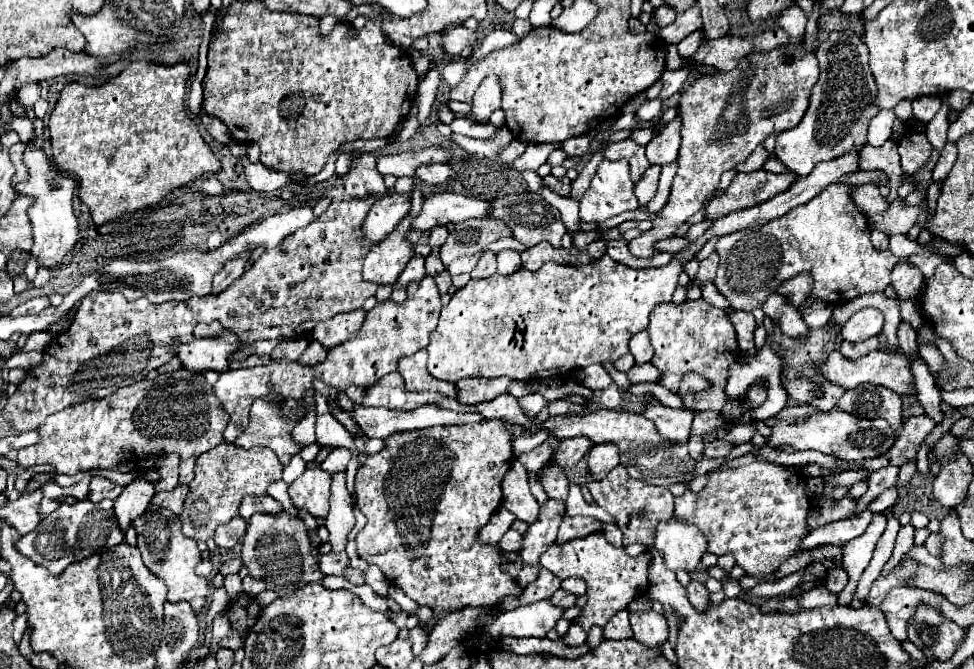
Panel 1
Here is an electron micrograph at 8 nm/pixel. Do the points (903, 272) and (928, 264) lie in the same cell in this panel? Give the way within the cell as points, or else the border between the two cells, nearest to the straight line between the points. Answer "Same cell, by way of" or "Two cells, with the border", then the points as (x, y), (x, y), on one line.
Two cells, with the border (903, 260), (910, 262), (911, 264), (914, 264), (915, 266), (918, 266), (921, 269), (921, 272), (924, 276), (924, 282), (922, 284), (920, 294)

